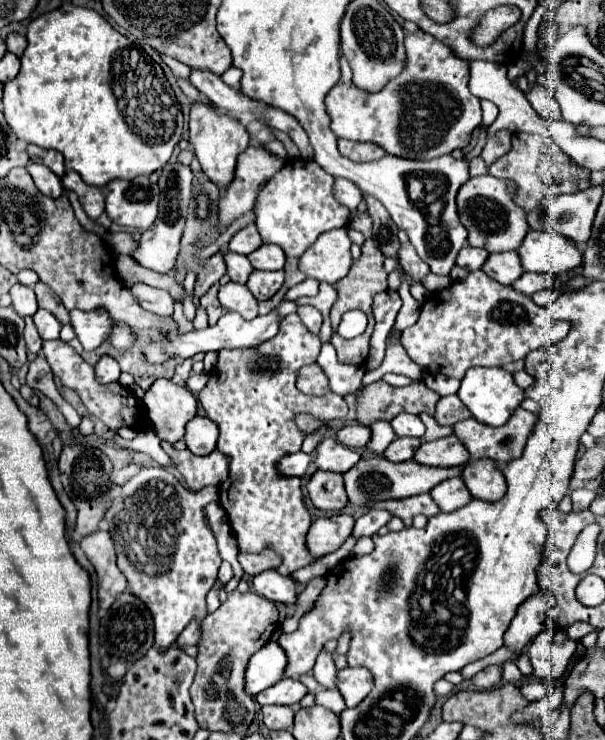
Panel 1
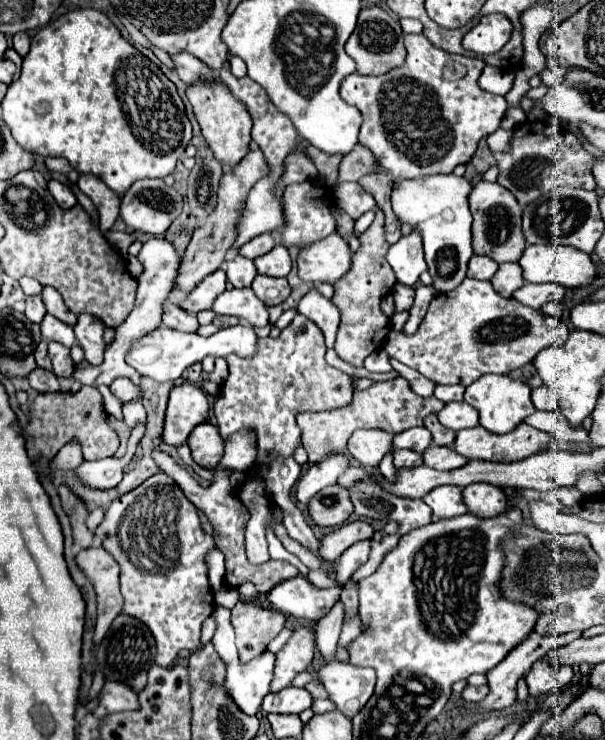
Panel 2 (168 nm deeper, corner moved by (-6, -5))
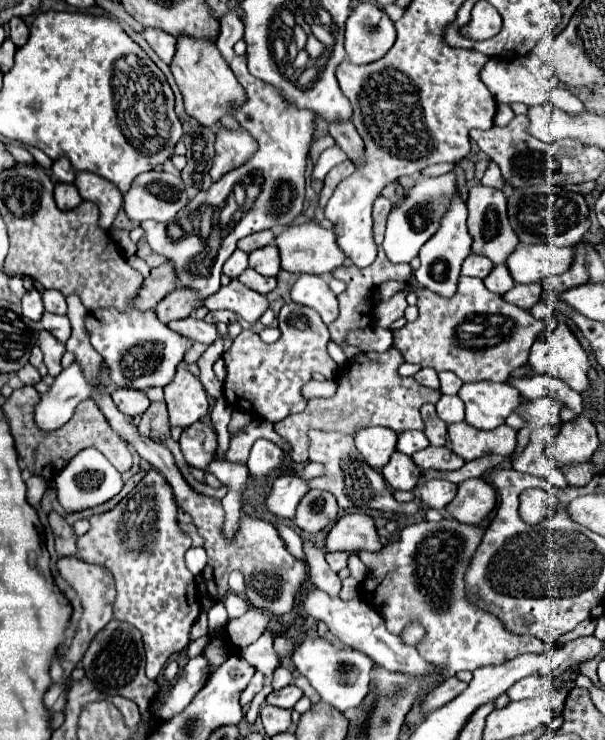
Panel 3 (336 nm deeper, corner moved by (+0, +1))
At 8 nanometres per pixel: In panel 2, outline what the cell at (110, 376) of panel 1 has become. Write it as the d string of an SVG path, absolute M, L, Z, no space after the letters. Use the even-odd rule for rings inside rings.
M114 379L114 383L110 385L110 391L124 403L128 399L136 399L140 397L140 389L130 381L130 379Z

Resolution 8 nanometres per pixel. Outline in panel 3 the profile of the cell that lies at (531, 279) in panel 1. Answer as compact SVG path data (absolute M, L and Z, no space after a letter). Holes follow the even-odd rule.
M536 283L536 285L514 285L514 289L504 293L502 299L528 311L540 301L540 295L542 295L542 283Z

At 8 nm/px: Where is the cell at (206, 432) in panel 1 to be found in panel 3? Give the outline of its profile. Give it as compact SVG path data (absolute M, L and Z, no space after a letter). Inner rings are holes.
M196 421L194 425L186 427L180 437L182 455L188 465L206 469L208 463L214 459L216 453L216 433L202 421Z

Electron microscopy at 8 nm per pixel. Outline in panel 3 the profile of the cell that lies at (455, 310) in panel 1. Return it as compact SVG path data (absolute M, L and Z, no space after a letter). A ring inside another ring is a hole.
M460 277L454 297L440 297L430 289L420 289L410 283L388 281L380 285L381 300L389 299L395 292L412 287L418 295L420 317L394 331L394 347L400 349L408 363L456 373L464 383L474 381L506 381L510 373L528 363L532 343L544 333L554 319L538 321L528 311L506 303L500 295L490 293L476 277Z

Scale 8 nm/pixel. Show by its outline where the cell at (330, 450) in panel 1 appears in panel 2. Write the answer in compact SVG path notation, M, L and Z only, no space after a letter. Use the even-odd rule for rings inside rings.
M334 453L334 455L328 455L322 463L312 463L296 485L298 503L306 505L320 489L324 489L326 485L334 485L338 477L346 473L348 467L350 467L350 461L344 453Z

